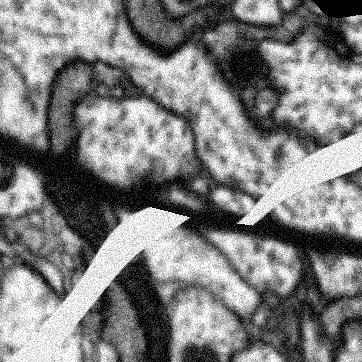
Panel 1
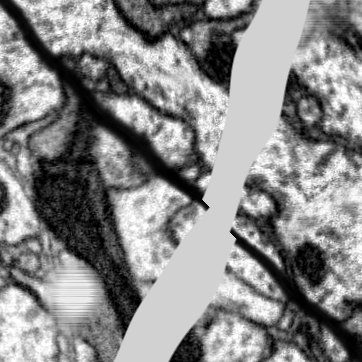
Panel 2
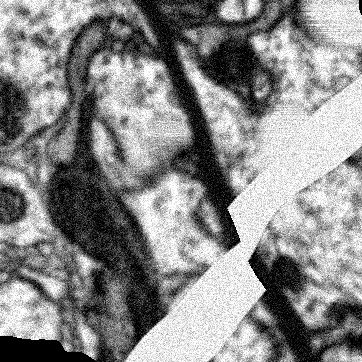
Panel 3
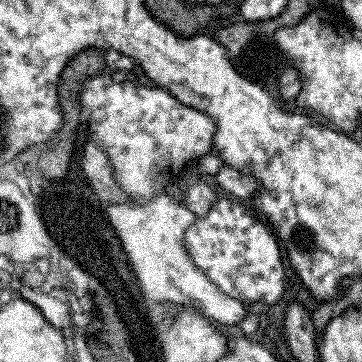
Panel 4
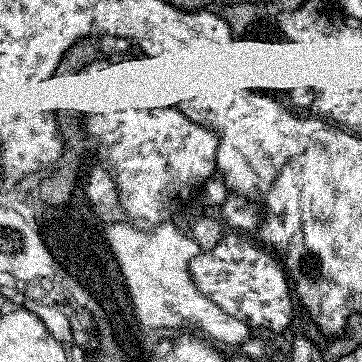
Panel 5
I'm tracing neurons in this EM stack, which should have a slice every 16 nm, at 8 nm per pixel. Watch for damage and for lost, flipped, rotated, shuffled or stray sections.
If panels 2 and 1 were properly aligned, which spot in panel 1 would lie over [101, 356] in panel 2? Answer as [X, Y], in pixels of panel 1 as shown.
[122, 356]

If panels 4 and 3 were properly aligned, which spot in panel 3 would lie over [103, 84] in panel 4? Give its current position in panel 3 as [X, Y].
[105, 55]

